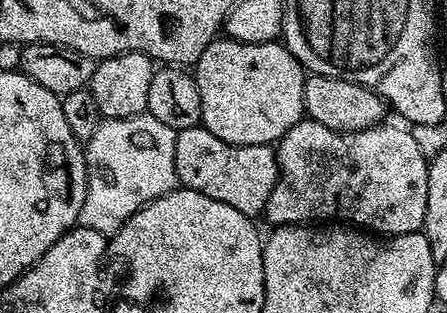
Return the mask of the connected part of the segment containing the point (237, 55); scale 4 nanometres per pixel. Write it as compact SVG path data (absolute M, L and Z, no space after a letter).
M226 36L216 37L193 63L193 77L197 92L201 92L201 124L213 136L234 146L271 146L305 117L305 71L282 41L245 44Z

